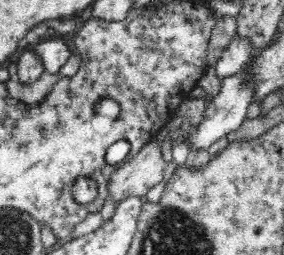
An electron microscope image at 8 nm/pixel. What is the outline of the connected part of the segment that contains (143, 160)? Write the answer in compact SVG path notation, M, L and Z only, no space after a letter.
M157 138L148 143L137 156L118 167L107 184L108 196L119 203L129 196L146 199L146 194L163 178L166 162L161 156L161 144Z

